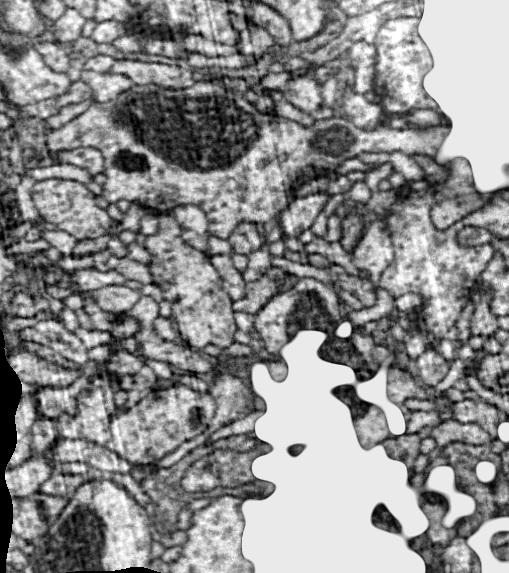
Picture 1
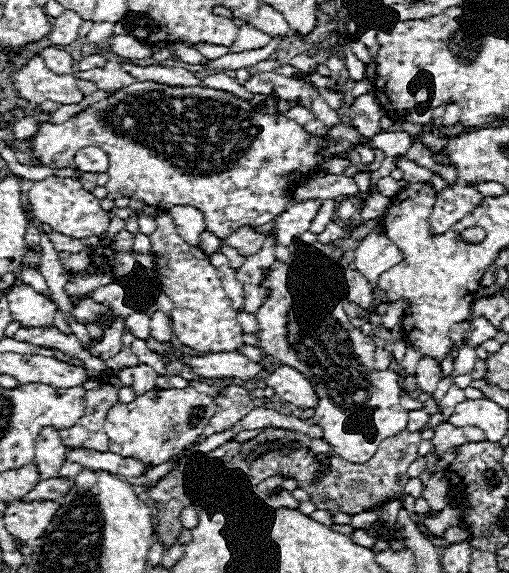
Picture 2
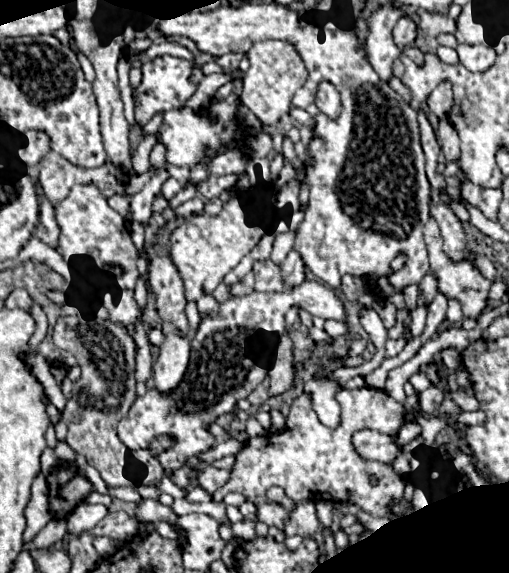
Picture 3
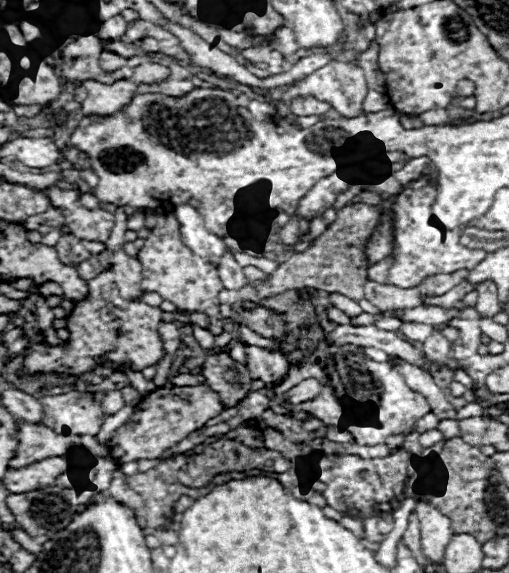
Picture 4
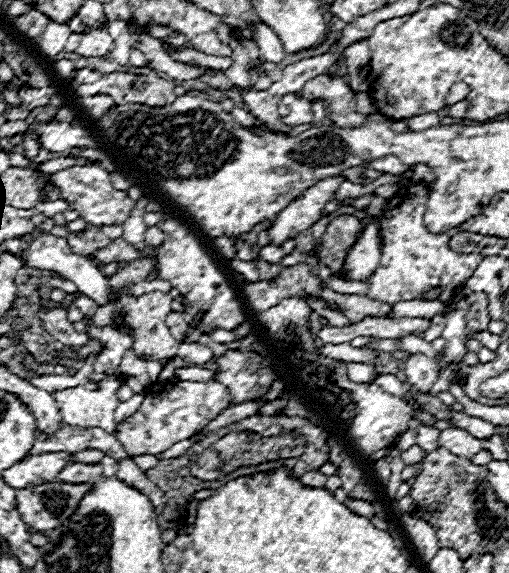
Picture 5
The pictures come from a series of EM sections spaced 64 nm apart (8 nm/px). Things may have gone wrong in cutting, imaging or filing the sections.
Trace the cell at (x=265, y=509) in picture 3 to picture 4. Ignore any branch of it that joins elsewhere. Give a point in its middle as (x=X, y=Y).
(x=488, y=305)

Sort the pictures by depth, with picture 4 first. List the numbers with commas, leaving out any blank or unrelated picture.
4, 5, 1, 2, 3

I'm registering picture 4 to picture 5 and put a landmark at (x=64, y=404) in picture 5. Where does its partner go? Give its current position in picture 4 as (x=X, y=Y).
(x=56, y=411)

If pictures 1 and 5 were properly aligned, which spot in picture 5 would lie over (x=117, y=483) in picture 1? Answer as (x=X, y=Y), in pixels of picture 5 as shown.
(x=128, y=474)

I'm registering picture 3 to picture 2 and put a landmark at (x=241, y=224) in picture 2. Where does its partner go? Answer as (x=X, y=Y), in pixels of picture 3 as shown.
(x=310, y=254)

